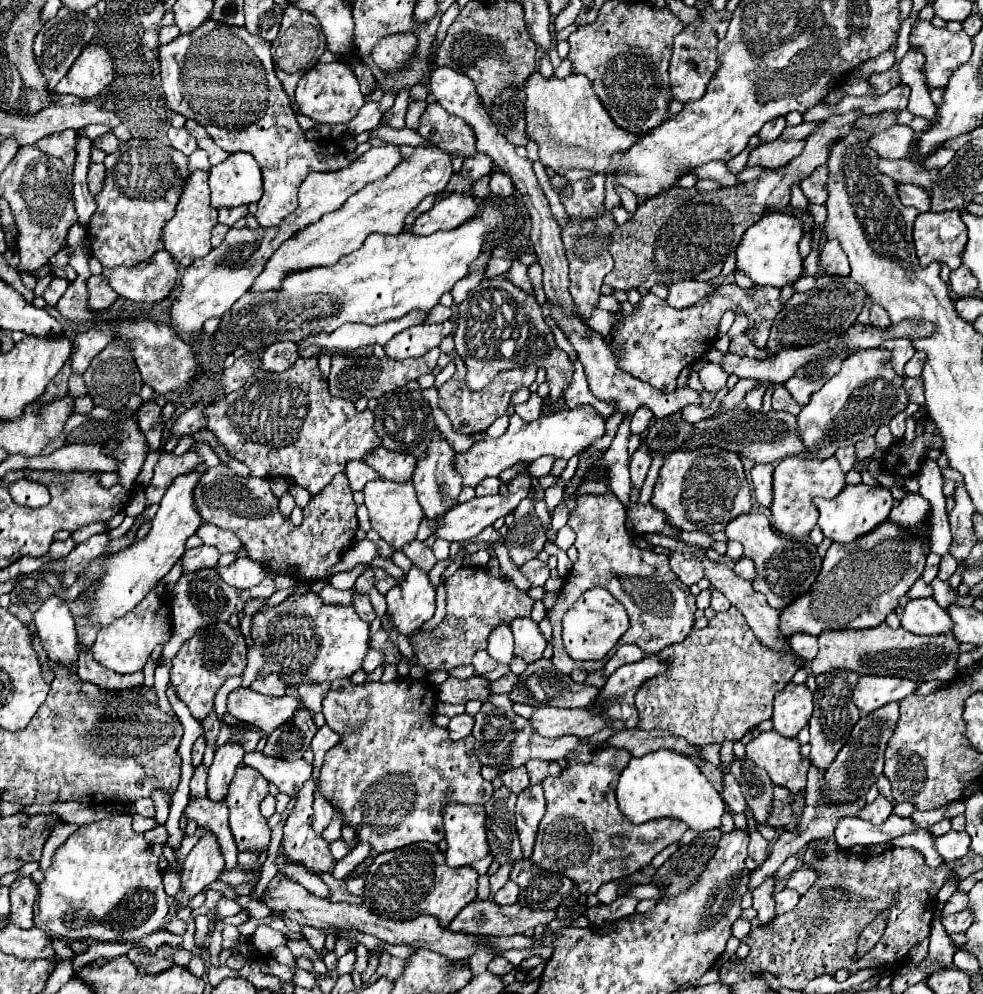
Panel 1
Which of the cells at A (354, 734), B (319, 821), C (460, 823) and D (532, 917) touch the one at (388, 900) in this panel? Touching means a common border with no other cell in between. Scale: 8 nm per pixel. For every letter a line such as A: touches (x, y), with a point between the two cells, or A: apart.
A: touches (408, 844)
B: apart
C: touches (451, 865)
D: touches (460, 910)

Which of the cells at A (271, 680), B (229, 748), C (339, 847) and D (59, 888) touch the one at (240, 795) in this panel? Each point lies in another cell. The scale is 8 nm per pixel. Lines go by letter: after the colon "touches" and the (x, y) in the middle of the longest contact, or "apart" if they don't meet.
A: apart
B: touches (230, 781)
C: apart
D: apart

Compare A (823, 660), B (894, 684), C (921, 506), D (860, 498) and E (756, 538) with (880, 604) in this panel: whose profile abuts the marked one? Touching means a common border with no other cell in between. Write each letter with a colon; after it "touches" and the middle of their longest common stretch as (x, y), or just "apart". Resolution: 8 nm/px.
A: touches (850, 628)
B: apart
C: touches (906, 528)
D: touches (861, 535)
E: touches (808, 590)

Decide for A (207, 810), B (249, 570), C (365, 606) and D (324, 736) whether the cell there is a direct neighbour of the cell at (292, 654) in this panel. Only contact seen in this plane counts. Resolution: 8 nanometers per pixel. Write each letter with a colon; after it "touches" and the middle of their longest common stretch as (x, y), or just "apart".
A: apart
B: apart
C: touches (359, 615)
D: apart

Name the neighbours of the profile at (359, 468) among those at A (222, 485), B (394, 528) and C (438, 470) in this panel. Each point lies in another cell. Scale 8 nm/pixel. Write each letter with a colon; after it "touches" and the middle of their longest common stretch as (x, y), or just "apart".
A: touches (348, 482)
B: touches (369, 482)
C: apart

